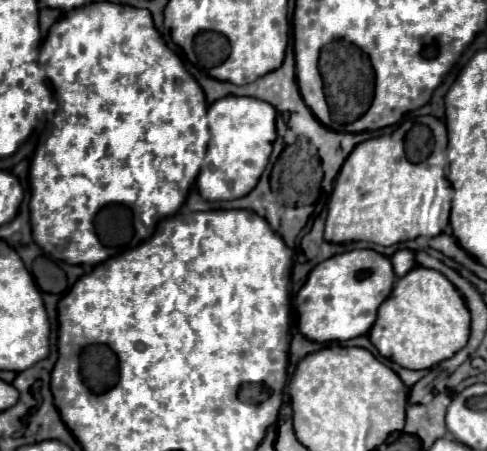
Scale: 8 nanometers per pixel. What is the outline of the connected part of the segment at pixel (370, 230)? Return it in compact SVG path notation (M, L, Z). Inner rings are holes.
M400 129L380 139L360 143L360 147L356 147L356 151L344 161L328 205L326 241L372 241L388 247L420 235L436 237L446 229L450 193L438 195L438 183L444 177L448 137L438 143L438 151L434 151L434 155L422 165L414 165L406 159L404 133L400 133ZM380 139L386 139L386 143Z

